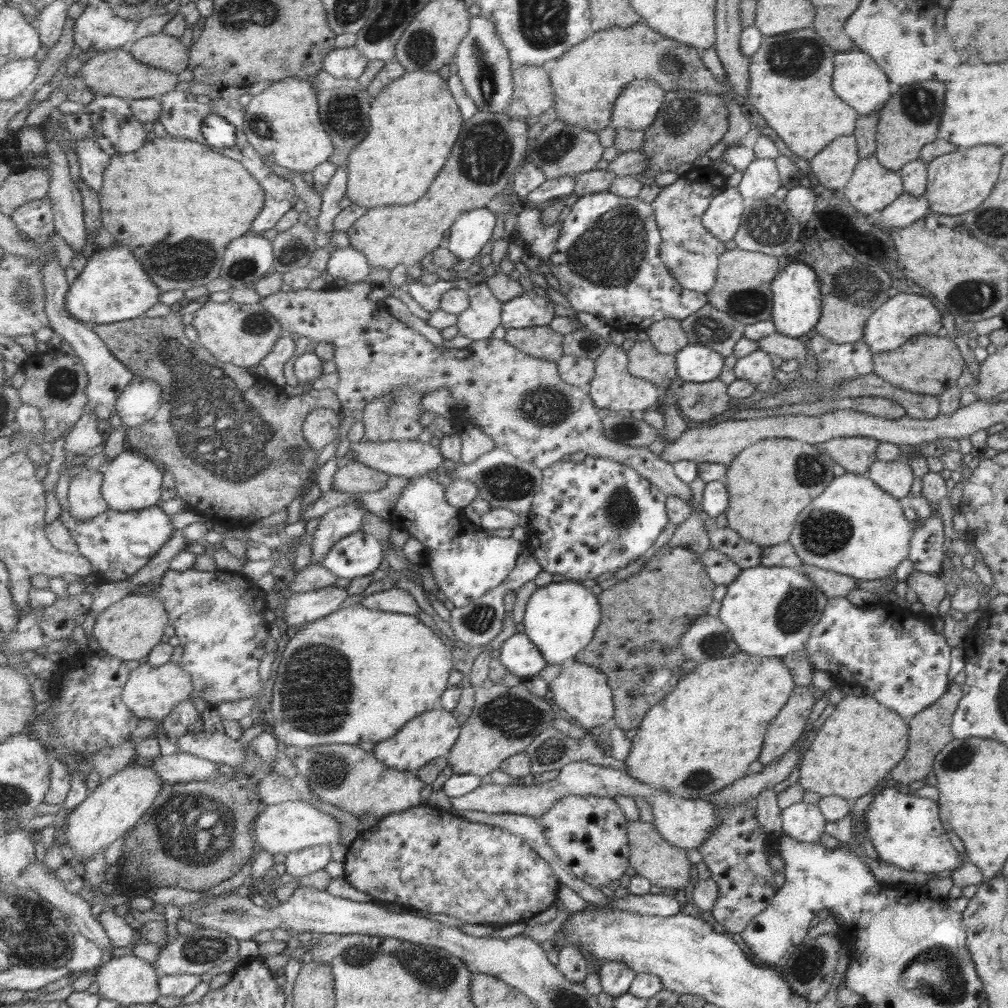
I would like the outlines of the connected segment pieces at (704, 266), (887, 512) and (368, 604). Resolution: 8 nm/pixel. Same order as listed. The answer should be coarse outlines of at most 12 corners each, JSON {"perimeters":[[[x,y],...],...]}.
{"perimeters":[[[698,168],[654,202],[672,275],[706,294],[724,242],[703,216],[726,182],[696,182]],[[832,480],[787,541],[803,564],[858,581],[908,559],[903,501]],[[399,587],[368,595],[366,608],[419,616],[422,606]]]}

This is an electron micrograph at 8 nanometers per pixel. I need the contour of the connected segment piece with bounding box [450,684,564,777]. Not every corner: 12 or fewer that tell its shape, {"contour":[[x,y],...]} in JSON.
{"contour":[[525,684],[480,688],[454,774],[501,770],[564,715]]}

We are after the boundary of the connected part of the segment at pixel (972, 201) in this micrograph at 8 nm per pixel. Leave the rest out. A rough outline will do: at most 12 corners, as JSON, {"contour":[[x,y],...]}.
{"contour":[[959,148],[928,164],[930,213],[964,216],[988,198],[1004,152]]}

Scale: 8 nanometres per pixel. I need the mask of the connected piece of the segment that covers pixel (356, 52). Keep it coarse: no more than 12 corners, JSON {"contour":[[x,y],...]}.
{"contour":[[357,47],[337,48],[325,70],[359,79],[371,60]]}

